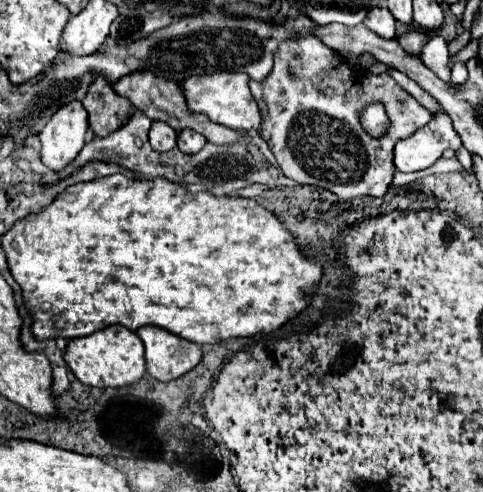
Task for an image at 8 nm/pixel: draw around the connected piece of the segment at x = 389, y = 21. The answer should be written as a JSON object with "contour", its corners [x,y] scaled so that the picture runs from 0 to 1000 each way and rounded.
{"contour":[[[774,16],[770,24],[762,24],[754,53],[799,81],[820,73],[820,41],[799,16]]]}

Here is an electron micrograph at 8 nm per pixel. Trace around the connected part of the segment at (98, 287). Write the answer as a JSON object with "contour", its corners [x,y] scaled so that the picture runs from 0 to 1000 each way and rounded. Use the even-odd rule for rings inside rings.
{"contour":[[[232,354],[153,374],[79,439],[33,451],[25,472],[8,480],[8,508],[29,569],[41,569],[50,618],[70,638],[66,675],[75,687],[128,683],[145,691],[228,659],[253,659],[273,675],[290,667],[282,679],[302,707],[302,752],[331,776],[373,768],[418,732],[418,711],[406,699],[576,671],[634,630],[667,569],[667,533],[629,524],[596,463],[534,411],[451,402],[439,390],[393,394],[344,362],[269,366]],[[91,618],[104,630],[87,630]],[[133,642],[137,663],[124,667],[120,650]]]}

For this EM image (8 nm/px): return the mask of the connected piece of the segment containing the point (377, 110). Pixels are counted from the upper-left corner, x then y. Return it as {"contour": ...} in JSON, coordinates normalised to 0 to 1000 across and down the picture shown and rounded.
{"contour":[[[766,211],[754,228],[749,228],[749,252],[754,264],[770,276],[791,276],[795,260],[803,260],[803,236],[795,228],[791,211]]]}

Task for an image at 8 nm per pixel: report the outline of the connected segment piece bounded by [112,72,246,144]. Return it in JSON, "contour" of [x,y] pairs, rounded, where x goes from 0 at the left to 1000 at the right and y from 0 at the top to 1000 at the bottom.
{"contour":[[[282,146],[282,150],[265,150],[257,159],[248,159],[236,175],[236,187],[253,199],[265,199],[286,224],[294,224],[311,244],[331,244],[331,248],[344,248],[352,252],[360,264],[381,264],[381,260],[393,260],[418,276],[427,276],[431,289],[443,289],[443,293],[480,293],[480,285],[497,285],[497,276],[509,276],[509,272],[497,272],[497,268],[480,268],[476,260],[464,260],[460,252],[443,252],[439,244],[431,244],[431,236],[422,232],[406,232],[406,228],[393,228],[389,211],[385,211],[385,199],[373,183],[373,175],[356,163],[344,163],[344,159],[327,159],[327,154],[315,154],[306,146]]]}

